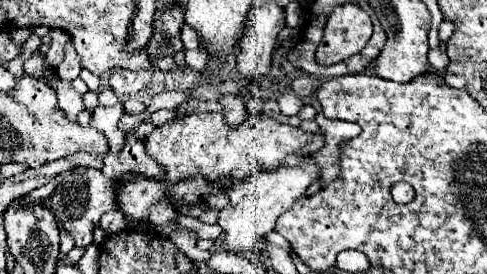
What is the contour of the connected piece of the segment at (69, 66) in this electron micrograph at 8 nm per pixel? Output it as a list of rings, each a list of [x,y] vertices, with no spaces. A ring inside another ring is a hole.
[[[71,42],[65,44],[65,58],[63,62],[55,68],[55,74],[61,78],[61,80],[73,80],[77,78],[81,72],[81,64],[79,64],[79,56],[75,56],[75,48]]]

